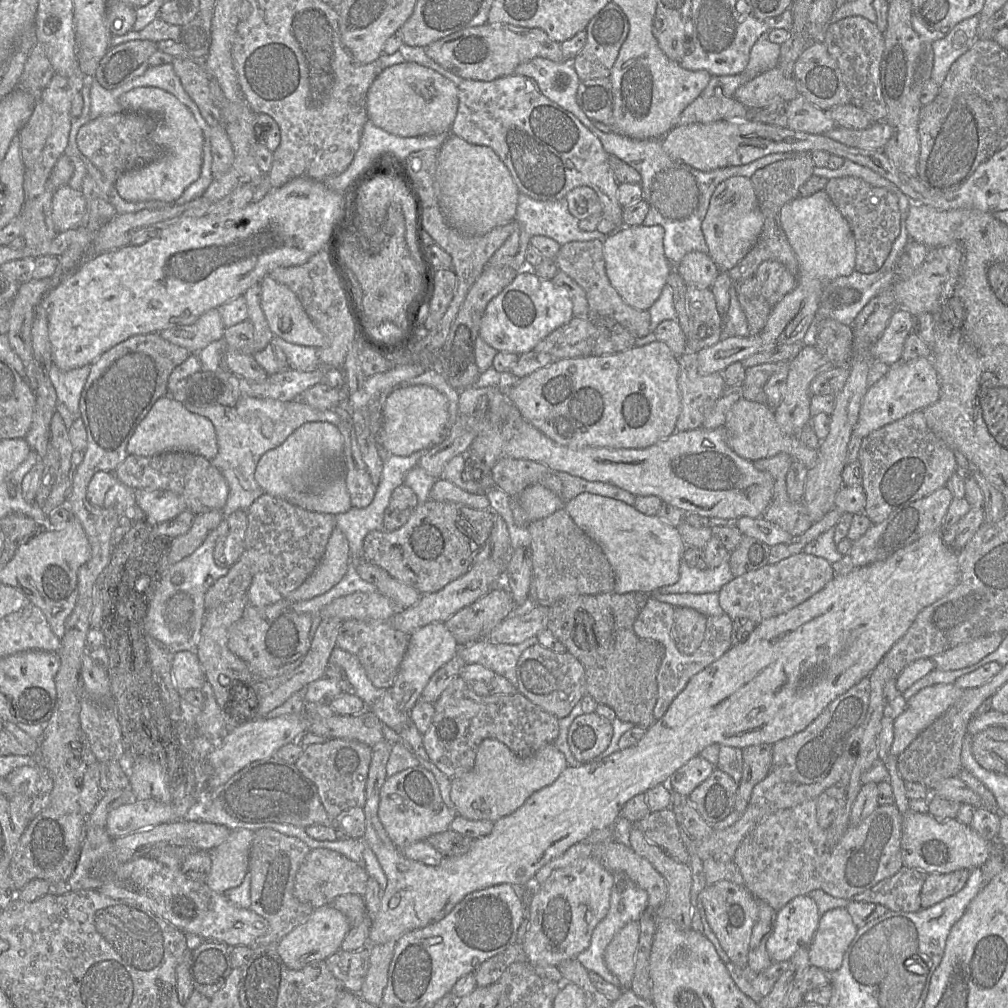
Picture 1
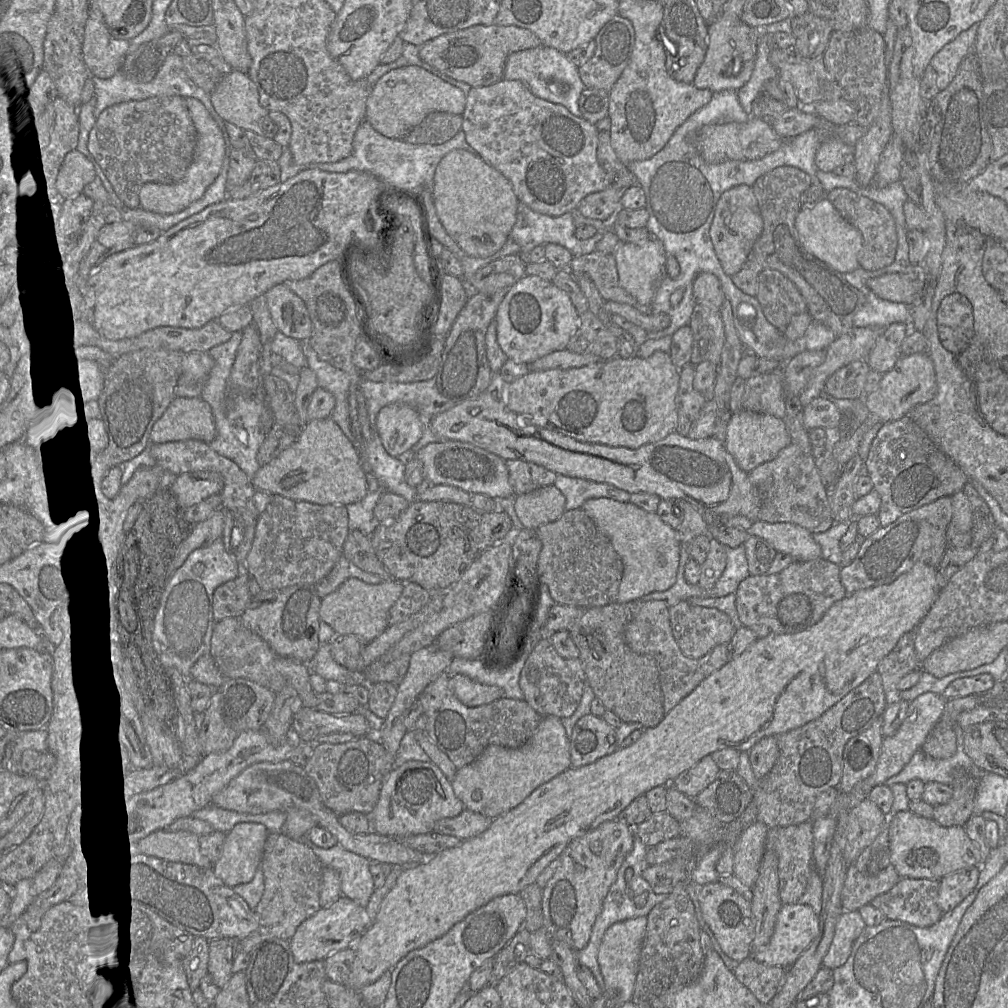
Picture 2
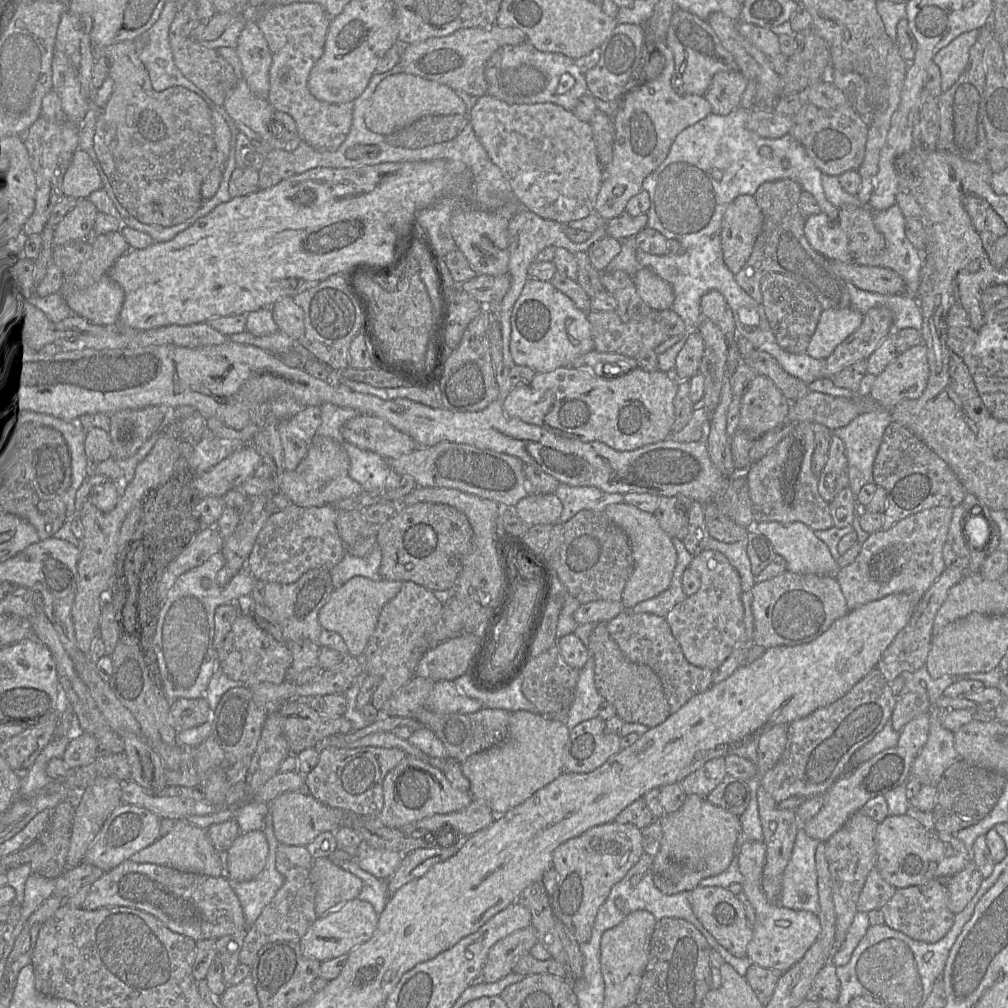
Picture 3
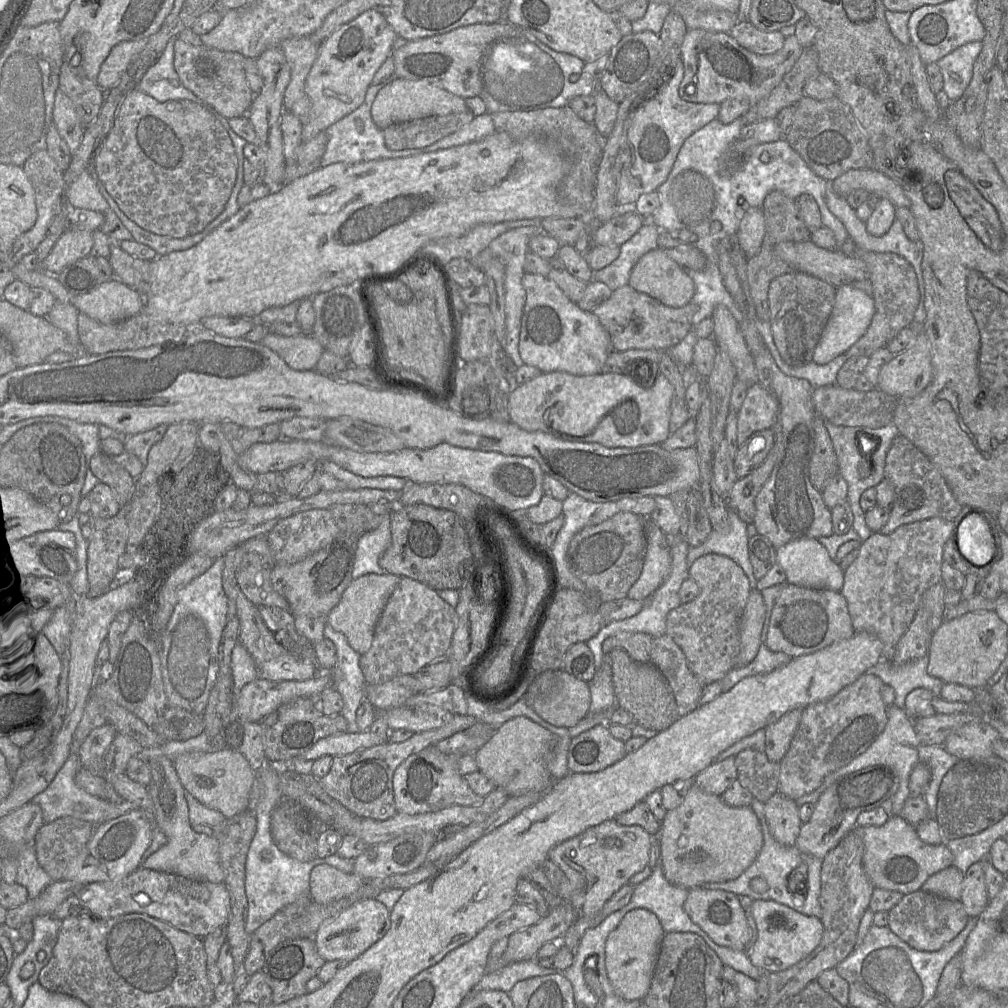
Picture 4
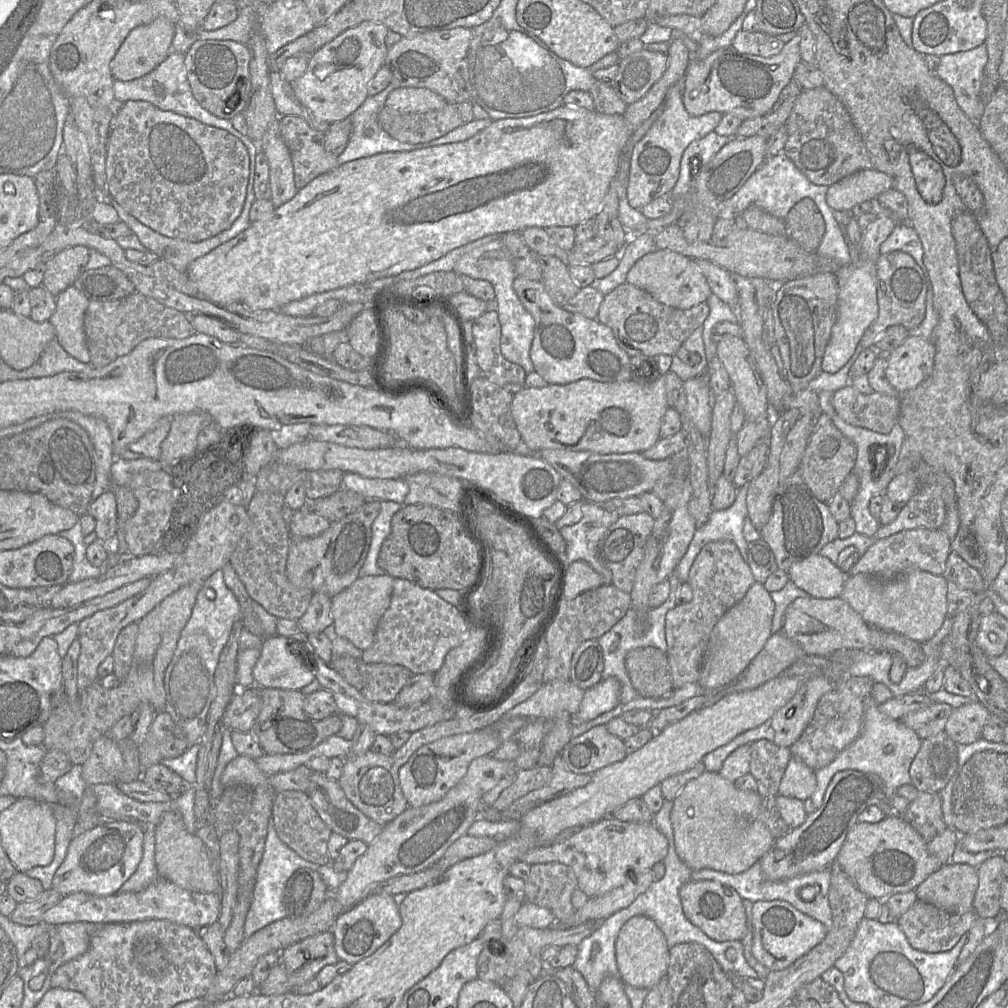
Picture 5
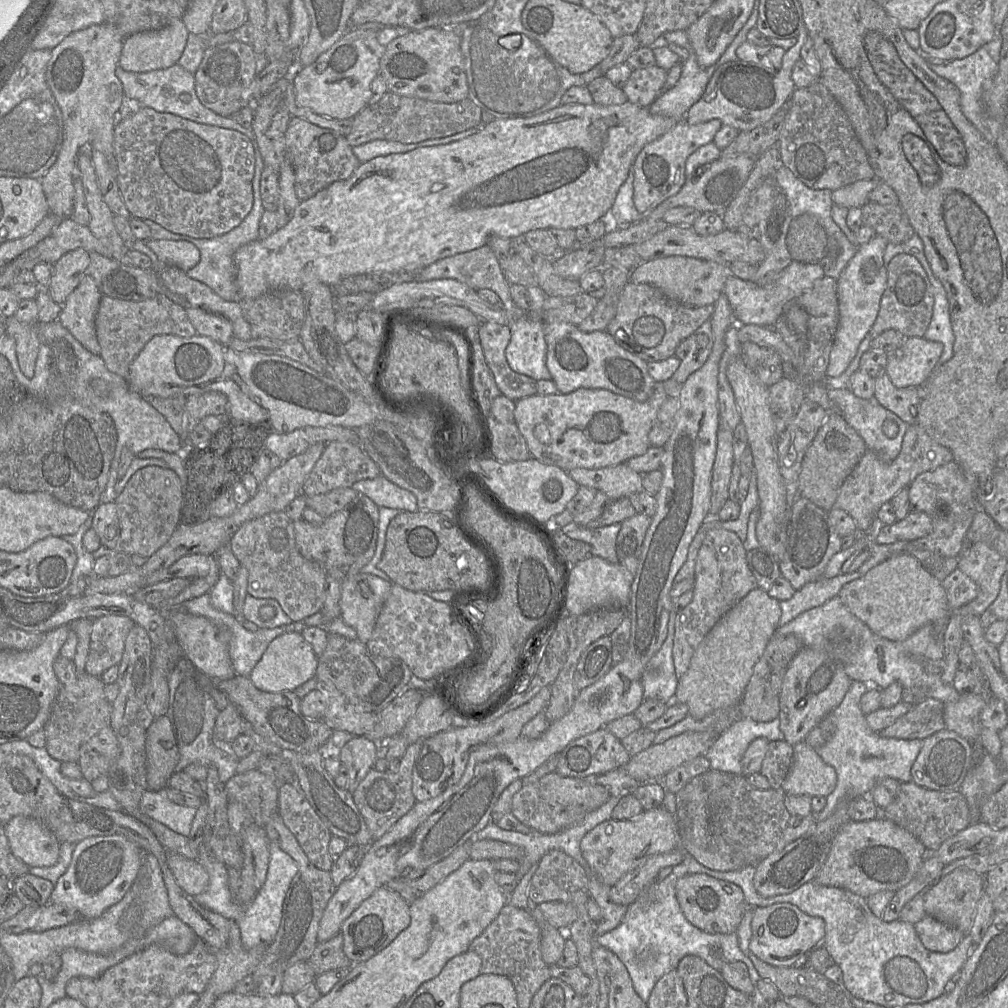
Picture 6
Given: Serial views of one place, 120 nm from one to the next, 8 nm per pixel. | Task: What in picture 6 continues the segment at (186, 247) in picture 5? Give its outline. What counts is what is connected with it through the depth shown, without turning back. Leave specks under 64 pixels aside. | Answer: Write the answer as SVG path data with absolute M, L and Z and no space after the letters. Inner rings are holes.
M261 194L253 200L253 207L245 219L230 232L212 239L196 239L186 235L175 234L163 228L161 225L143 220L150 228L151 240L187 241L195 245L200 252L200 261L192 269L186 271L186 275L207 285L216 295L229 302L241 302L236 276L237 269L234 262L235 252L242 246L258 239L259 223L265 209L262 205Z

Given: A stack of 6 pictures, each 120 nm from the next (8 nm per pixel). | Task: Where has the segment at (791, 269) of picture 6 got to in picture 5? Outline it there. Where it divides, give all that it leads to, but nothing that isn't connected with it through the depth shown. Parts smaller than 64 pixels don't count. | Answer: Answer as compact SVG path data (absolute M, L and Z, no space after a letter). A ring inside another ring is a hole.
M694 260L705 276L712 293L722 299L731 308L738 306L738 291L734 275L725 268L708 260Z

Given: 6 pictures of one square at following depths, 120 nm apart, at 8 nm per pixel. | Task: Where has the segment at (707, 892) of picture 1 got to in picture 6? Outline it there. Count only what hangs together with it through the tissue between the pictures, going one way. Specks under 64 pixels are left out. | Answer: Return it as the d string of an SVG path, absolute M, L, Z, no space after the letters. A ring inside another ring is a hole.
M691 874L679 879L676 897L686 919L693 926L710 934L735 933L747 907L740 887L706 874Z

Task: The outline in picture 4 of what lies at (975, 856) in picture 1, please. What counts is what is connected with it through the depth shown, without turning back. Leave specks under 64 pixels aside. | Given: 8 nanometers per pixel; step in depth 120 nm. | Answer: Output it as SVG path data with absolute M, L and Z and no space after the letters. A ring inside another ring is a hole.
M893 815L882 826L861 828L865 847L862 863L875 888L898 891L903 895L921 889L933 874L953 865L954 856L947 844L931 845L922 841L915 825L901 815Z

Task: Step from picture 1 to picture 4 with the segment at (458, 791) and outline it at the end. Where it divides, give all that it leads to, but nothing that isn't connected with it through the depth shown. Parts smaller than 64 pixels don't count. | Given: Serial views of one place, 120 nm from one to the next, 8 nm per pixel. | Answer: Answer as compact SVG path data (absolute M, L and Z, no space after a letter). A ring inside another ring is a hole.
M518 716L508 720L494 731L489 741L473 755L478 771L510 797L523 796L533 792L547 792L554 780L546 768L546 756L552 749L554 736L547 729L532 720Z

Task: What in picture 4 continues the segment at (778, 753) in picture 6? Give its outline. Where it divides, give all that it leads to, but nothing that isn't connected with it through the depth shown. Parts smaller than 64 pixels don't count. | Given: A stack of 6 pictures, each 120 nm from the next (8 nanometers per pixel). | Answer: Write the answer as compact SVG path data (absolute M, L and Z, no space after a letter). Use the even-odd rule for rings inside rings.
M745 749L735 756L735 765L738 774L737 780L752 793L754 799L764 804L778 792L780 763L769 761L765 752Z

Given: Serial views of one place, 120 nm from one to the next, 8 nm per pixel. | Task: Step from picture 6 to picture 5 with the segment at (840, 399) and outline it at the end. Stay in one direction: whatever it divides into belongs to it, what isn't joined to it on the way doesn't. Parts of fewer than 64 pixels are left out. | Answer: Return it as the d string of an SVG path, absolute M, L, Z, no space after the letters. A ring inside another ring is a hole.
M821 391L818 393L818 396L820 411L830 416L835 426L856 446L857 457L852 473L859 479L859 489L856 497L850 504L850 512L855 522L855 531L859 534L873 537L882 525L879 520L871 514L869 502L875 495L884 494L887 485L895 476L895 468L902 443L905 439L905 433L898 422L887 434L881 434L866 428L850 425L836 413L832 405L833 392Z

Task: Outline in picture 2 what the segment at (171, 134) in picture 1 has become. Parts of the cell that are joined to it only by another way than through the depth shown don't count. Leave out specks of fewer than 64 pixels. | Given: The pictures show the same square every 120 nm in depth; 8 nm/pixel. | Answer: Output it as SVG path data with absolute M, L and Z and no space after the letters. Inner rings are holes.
M186 97L187 108L197 131L197 142L192 162L185 176L175 183L147 183L139 190L139 209L156 214L174 214L198 200L219 175L225 141L221 129L207 108L197 99Z

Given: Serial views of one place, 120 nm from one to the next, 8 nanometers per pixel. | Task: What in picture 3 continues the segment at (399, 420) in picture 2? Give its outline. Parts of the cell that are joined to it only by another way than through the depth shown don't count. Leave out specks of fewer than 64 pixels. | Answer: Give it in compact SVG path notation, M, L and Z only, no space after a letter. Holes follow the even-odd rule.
M360 414L346 421L341 432L345 441L385 459L399 458L418 447L410 436L377 416Z

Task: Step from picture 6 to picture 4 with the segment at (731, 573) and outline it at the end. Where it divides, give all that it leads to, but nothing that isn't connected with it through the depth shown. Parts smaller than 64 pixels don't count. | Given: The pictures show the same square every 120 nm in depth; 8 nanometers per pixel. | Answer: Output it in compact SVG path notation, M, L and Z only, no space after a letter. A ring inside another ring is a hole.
M708 553L689 566L689 577L700 588L700 594L688 603L681 603L666 617L666 634L680 647L688 668L703 685L720 681L736 667L740 652L740 617L751 588L743 569L727 556Z

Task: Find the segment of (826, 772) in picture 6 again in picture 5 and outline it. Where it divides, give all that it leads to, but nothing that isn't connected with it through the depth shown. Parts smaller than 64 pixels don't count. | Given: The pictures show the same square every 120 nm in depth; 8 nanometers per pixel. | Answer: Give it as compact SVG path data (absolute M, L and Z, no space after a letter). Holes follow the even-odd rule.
M792 757L781 780L778 794L805 801L816 787L816 772L800 759Z

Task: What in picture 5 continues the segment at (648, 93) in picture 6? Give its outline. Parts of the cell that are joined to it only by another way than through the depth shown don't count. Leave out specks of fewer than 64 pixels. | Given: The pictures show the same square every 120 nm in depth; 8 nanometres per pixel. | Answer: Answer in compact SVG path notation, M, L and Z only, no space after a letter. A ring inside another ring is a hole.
M645 47L618 61L618 73L611 86L618 96L632 104L641 99L664 74L668 54L649 51Z

